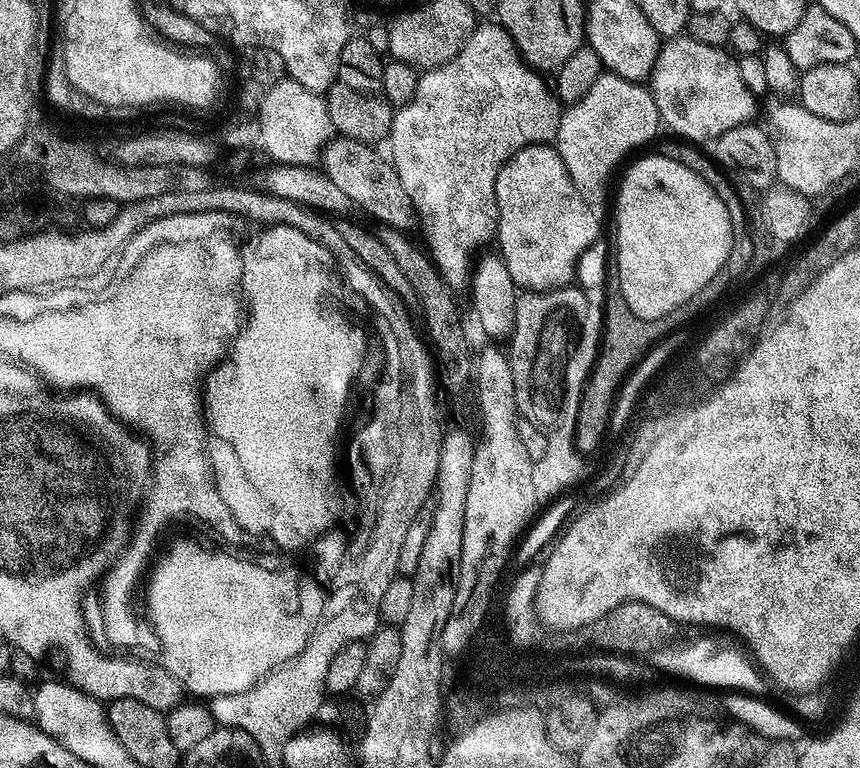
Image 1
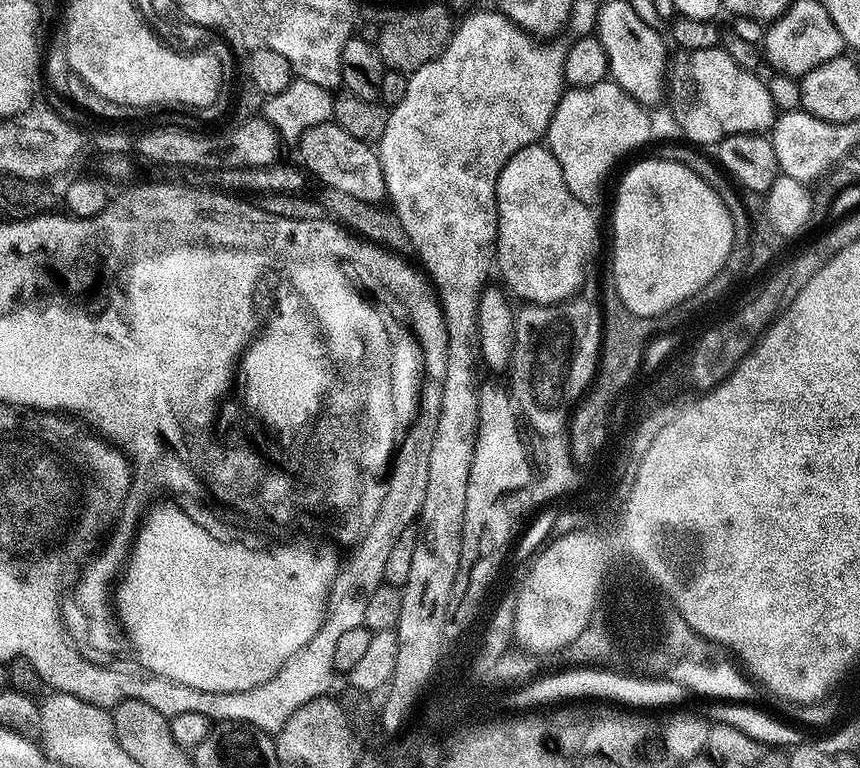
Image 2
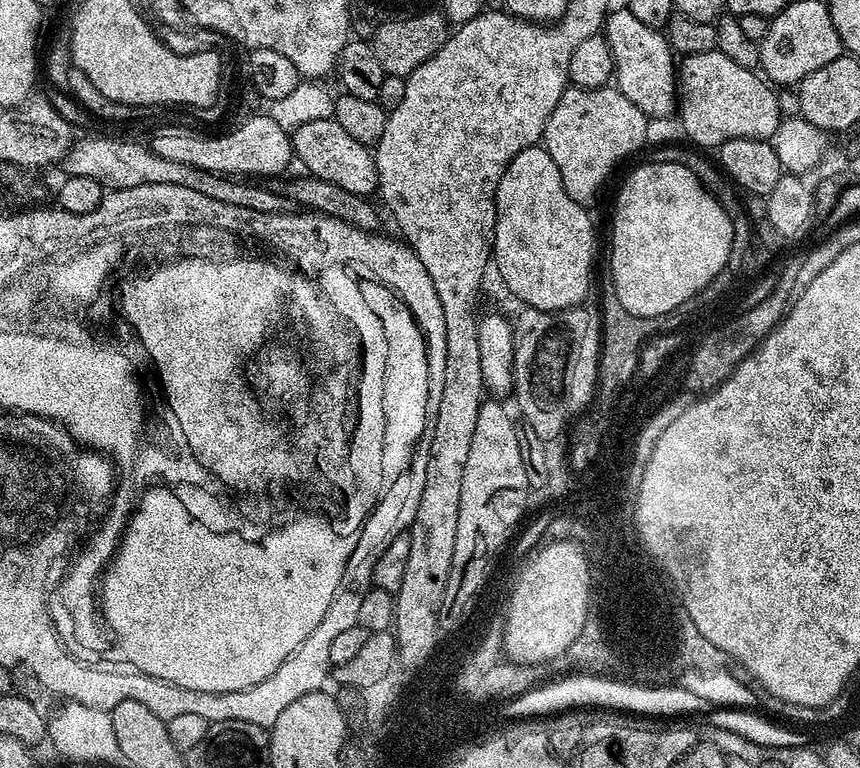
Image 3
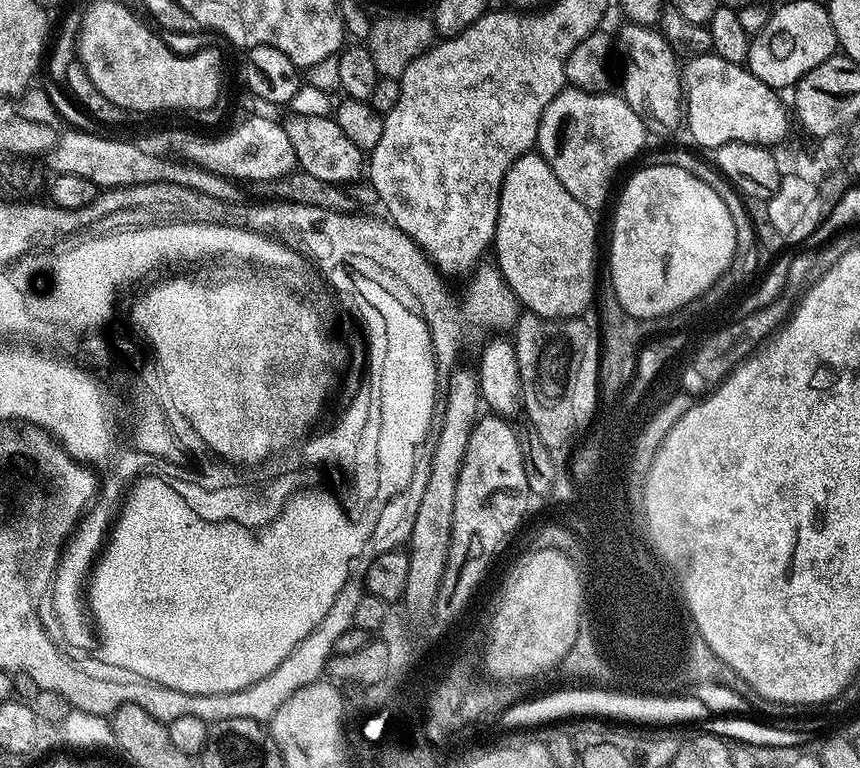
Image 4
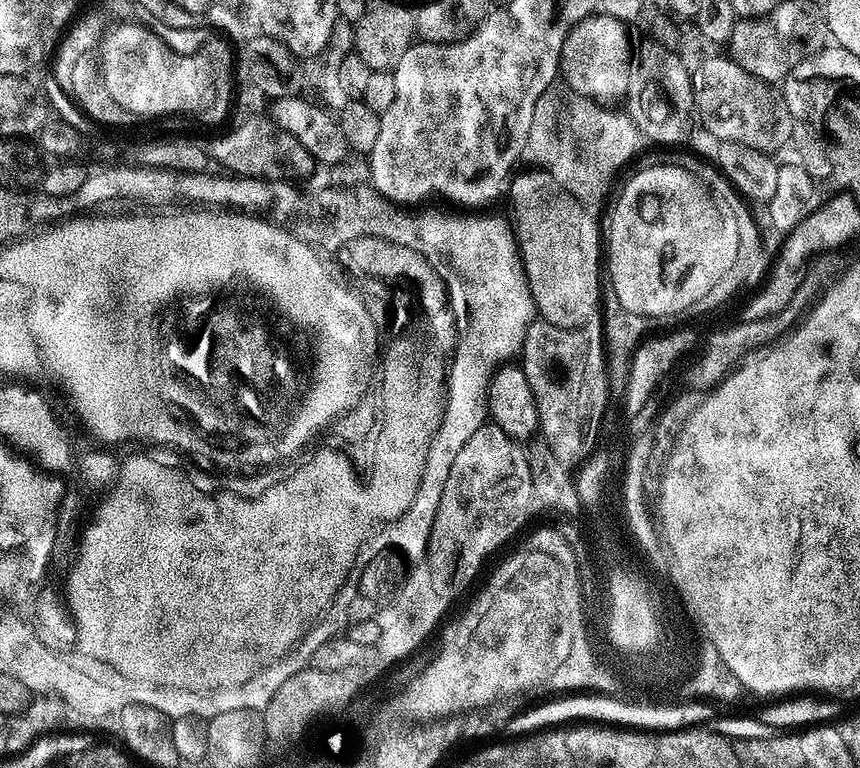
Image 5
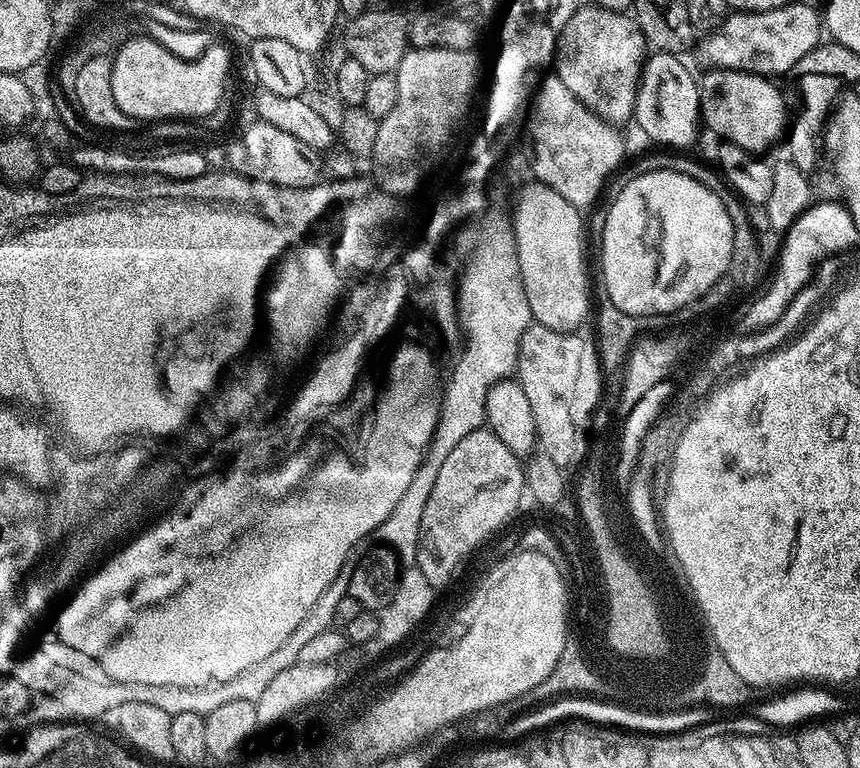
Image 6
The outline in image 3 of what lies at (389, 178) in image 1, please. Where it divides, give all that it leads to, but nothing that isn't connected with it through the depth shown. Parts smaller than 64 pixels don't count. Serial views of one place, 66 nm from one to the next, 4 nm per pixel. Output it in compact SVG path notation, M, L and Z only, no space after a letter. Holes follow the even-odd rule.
M335 118L331 120L311 120L291 129L292 151L297 161L304 163L305 173L324 179L328 183L340 184L344 190L362 197L371 197L377 191L376 158L369 145L350 138Z

